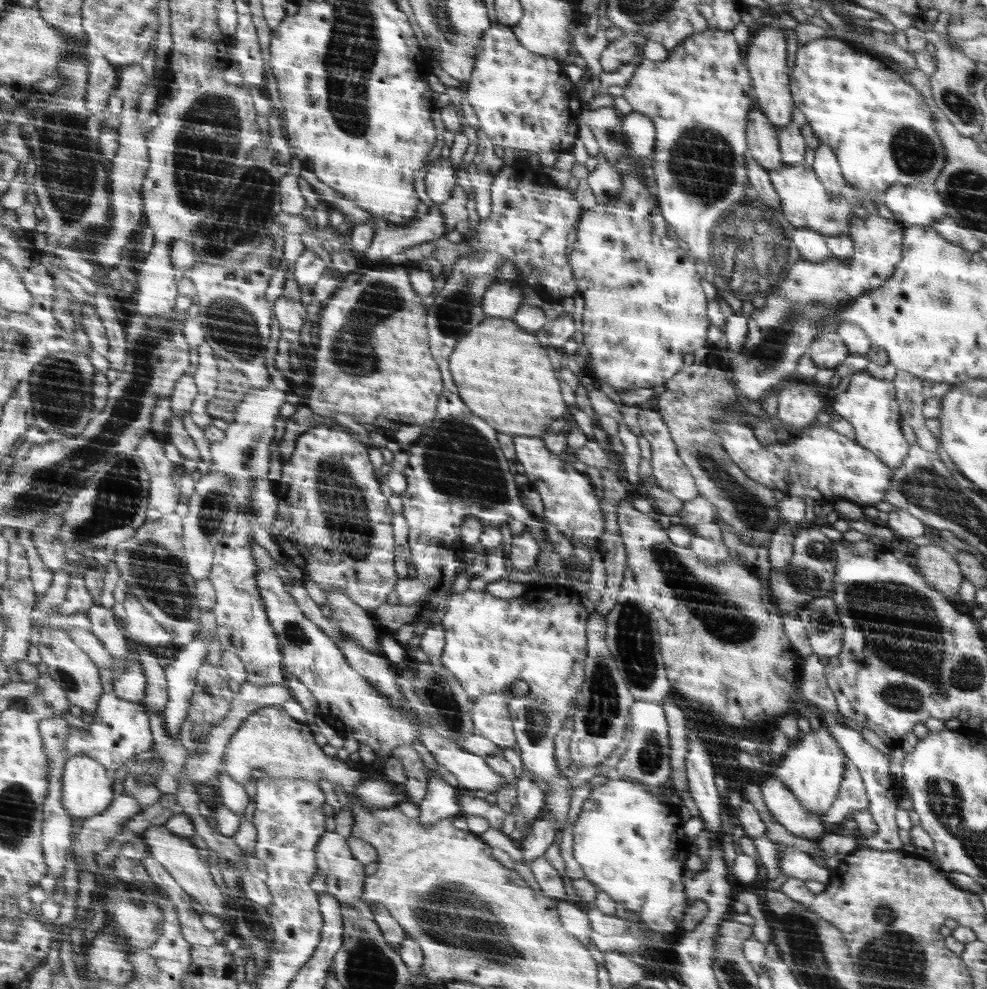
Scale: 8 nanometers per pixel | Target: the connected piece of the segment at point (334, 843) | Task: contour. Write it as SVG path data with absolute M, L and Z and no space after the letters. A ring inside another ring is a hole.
M326 831L318 840L315 848L315 862L318 870L326 874L328 893L332 893L340 902L346 903L354 908L363 909L361 895L363 887L366 886L366 873L363 862L356 860L356 856L349 847L348 838L336 833Z

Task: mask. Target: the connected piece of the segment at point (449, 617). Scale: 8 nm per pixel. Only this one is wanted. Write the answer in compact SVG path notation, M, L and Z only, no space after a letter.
M532 589L520 598L504 600L485 591L468 590L451 596L441 621L445 630L445 646L440 662L461 682L472 700L488 693L506 694L510 692L511 684L516 680L528 683L528 694L524 698L507 697L518 741L516 749L521 756L524 770L534 772L552 788L551 793L545 795L542 816L551 820L553 827L561 830L566 824L570 798L575 789L570 786L570 778L559 772L558 761L555 759L555 738L564 721L568 719L573 702L582 694L586 679L587 624L590 619L590 607L585 598L581 598L573 591L558 594L547 589Z

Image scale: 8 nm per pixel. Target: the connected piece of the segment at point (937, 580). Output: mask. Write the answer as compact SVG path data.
M933 543L918 547L917 552L914 560L916 560L917 567L920 568L920 573L927 578L928 584L944 594L948 600L955 602L963 577L961 568L954 557L940 545Z

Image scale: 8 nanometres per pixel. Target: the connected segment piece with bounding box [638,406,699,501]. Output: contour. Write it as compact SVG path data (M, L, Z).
M653 407L643 408L644 416L638 416L638 422L640 424L640 430L642 436L650 442L652 446L652 476L656 479L656 484L662 488L662 490L668 490L682 501L690 501L696 499L699 489L695 484L694 476L690 472L687 465L683 463L682 458L679 456L678 448L671 437L671 431L667 427L666 421L663 416L656 411Z

